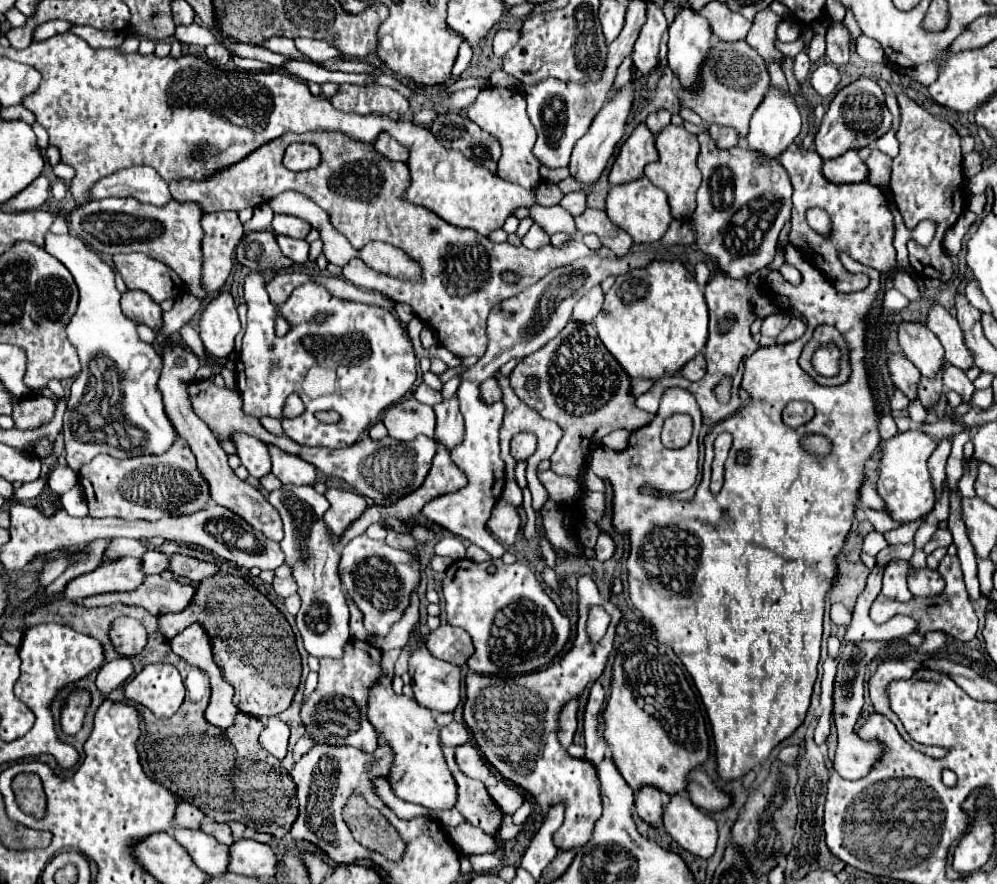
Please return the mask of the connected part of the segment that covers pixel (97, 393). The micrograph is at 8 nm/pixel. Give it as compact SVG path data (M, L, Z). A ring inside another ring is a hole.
M48 231L44 235L44 249L68 267L80 289L78 311L66 329L82 365L80 375L70 387L62 427L68 465L78 471L78 467L98 453L128 459L168 451L176 431L164 413L158 391L162 359L152 345L138 339L136 323L122 313L112 267L82 239L70 233L56 235Z

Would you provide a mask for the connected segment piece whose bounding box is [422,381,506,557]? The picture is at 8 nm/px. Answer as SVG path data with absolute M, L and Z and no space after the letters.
M464 381L458 389L458 401L460 401L460 411L464 415L464 439L458 443L454 449L450 449L450 459L454 465L458 465L466 477L468 485L452 491L438 495L430 499L422 513L436 525L452 531L454 535L468 539L470 543L482 547L486 553L492 557L502 557L506 553L504 545L496 541L496 537L486 529L486 521L492 513L492 507L502 495L504 489L504 461L500 459L500 447L498 447L498 429L502 425L504 417L504 407L502 405L486 405L480 399L480 383L476 381Z

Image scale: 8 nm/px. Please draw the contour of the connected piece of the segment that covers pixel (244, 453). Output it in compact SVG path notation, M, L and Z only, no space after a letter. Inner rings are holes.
M236 435L234 443L238 447L238 457L242 459L242 465L250 471L252 477L262 479L270 473L270 453L266 443L250 435Z

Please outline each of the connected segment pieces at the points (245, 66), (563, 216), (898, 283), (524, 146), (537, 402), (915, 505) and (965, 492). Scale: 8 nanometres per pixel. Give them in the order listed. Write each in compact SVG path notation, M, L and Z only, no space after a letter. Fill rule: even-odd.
M233 56L232 59L235 65L244 71L271 71L275 68L274 66L262 63L255 59L242 58L238 56Z
M560 205L554 207L530 207L530 215L534 219L534 223L538 223L542 227L544 233L554 235L554 233L568 233L568 231L576 231L574 219L572 215L562 209Z
M898 271L898 273L894 275L894 287L896 287L904 297L908 297L910 301L918 301L918 299L920 299L920 291L918 291L914 279L912 279L908 273L904 273L904 271Z
M484 87L480 91L476 103L468 109L468 119L472 119L476 125L484 127L484 131L498 137L498 141L502 145L502 157L498 163L498 177L502 177L504 181L516 183L524 189L536 189L542 183L542 177L540 177L542 163L532 153L532 147L536 143L536 129L526 115L524 95L520 95L518 89Z
M568 323L552 343L524 357L510 375L510 387L544 419L560 423L564 437L550 457L552 471L574 479L584 467L584 457L602 445L604 435L614 429L636 431L654 419L652 413L634 407L628 375L620 371L616 359L602 347L594 325L588 323ZM530 377L536 377L536 389L526 387Z
M904 431L882 445L884 457L882 457L882 467L878 477L878 493L886 501L892 519L910 523L928 515L934 509L936 495L934 495L934 485L926 463L936 447L938 443L932 437L928 437L924 431Z
M972 457L970 459L970 469L964 471L960 483L958 483L958 489L960 489L960 495L962 497L974 497L974 481L976 481L976 467L978 467L978 459Z

